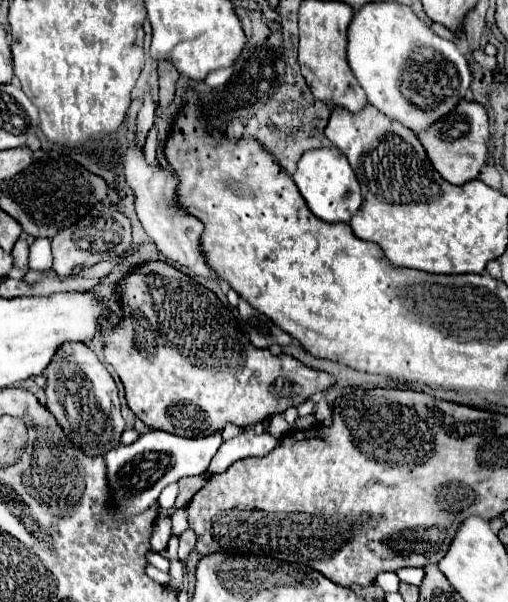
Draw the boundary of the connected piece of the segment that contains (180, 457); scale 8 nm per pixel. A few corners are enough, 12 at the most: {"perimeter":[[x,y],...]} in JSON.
{"perimeter":[[148,431],[106,453],[118,517],[206,473],[220,433],[184,439]]}

